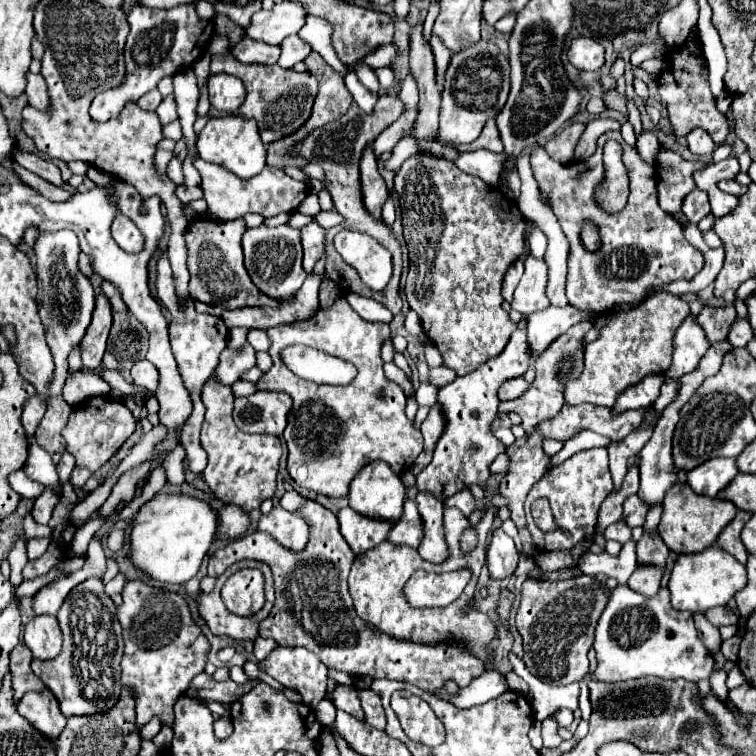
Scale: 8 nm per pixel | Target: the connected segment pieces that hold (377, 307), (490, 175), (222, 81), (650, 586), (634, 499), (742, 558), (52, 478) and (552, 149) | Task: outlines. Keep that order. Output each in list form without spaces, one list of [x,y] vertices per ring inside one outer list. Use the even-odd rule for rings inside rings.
[[[348,293],[346,295],[348,303],[352,305],[352,309],[366,321],[378,321],[378,323],[390,323],[392,321],[392,313],[378,301],[372,301],[370,297],[358,295],[358,293]]]
[[[478,149],[472,153],[462,153],[456,165],[474,177],[484,179],[484,183],[496,187],[500,177],[500,167],[504,167],[504,159],[512,159],[508,153],[492,153],[486,149]]]
[[[228,73],[210,75],[208,79],[208,97],[210,105],[224,113],[238,113],[240,105],[246,99],[246,87],[238,77]]]
[[[636,567],[632,577],[628,579],[628,587],[640,595],[658,595],[660,589],[660,579],[662,579],[662,569],[658,567]]]
[[[632,495],[630,499],[626,499],[624,503],[624,523],[634,529],[634,527],[642,527],[644,525],[644,517],[646,517],[648,507],[640,501],[638,495]]]
[[[738,511],[736,517],[722,529],[722,533],[718,535],[718,541],[716,541],[720,549],[724,549],[730,555],[734,555],[740,563],[746,563],[746,559],[748,559],[748,551],[746,551],[744,543],[740,541],[740,531],[742,531],[742,527],[746,525],[746,521],[750,517],[752,517],[752,513]]]
[[[29,437],[28,461],[24,465],[24,471],[30,479],[40,481],[42,485],[56,485],[58,483],[58,473],[56,467],[50,459],[50,455],[36,443],[34,437]]]
[[[570,123],[568,127],[562,129],[562,133],[558,133],[554,139],[550,139],[544,145],[546,153],[560,163],[570,163],[574,159],[574,149],[582,131],[584,131],[584,123]]]

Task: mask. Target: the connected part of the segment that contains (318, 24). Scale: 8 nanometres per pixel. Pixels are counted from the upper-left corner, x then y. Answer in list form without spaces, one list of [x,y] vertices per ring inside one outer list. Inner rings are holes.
[[[308,15],[306,27],[302,27],[302,31],[298,33],[298,37],[302,41],[306,41],[316,53],[320,53],[334,67],[334,70],[344,78],[347,74],[347,66],[336,57],[336,53],[334,53],[334,49],[330,45],[330,33],[332,33],[330,23],[326,23],[320,17]]]

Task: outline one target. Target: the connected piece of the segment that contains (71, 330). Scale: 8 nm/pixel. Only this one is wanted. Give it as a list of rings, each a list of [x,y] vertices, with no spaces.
[[[56,231],[56,233],[40,233],[34,243],[36,253],[36,277],[38,277],[38,289],[40,289],[40,319],[44,323],[46,331],[46,343],[54,357],[54,373],[48,383],[50,397],[62,395],[64,383],[66,383],[66,371],[68,371],[68,355],[72,349],[76,349],[82,343],[82,337],[86,335],[86,329],[92,321],[94,311],[94,287],[88,277],[84,277],[78,269],[78,255],[80,245],[78,237],[72,231]]]

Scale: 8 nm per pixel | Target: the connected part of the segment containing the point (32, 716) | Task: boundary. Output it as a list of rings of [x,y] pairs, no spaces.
[[[48,689],[42,693],[26,693],[20,699],[18,711],[32,723],[32,727],[44,731],[44,735],[48,735],[52,741],[56,741],[60,737],[60,731],[66,727],[66,717],[60,713],[58,701]]]

